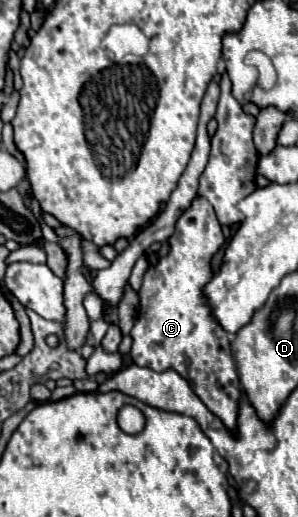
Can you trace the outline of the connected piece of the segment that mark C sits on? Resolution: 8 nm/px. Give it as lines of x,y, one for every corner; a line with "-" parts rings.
195,196
191,206
179,216
173,236
169,236
169,254
149,266
139,290
139,318
131,330
131,358
137,366
147,366
155,372
167,368
177,370
203,400
203,404
223,420
229,430
235,430
237,404
241,384
229,334
211,318
211,310
203,296
203,286
211,280
211,258
223,246
225,236
213,212
213,206

